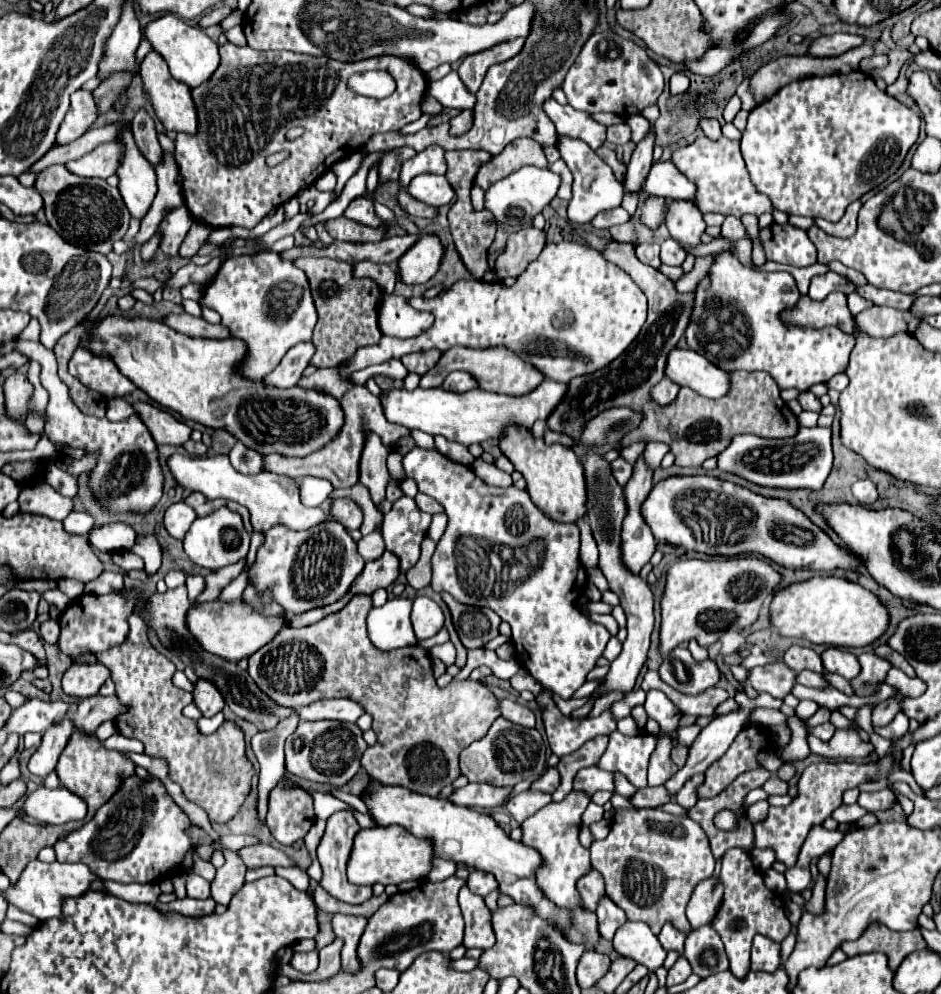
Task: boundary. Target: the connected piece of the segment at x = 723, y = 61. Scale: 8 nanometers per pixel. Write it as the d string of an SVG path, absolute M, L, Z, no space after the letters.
M709 50L699 62L685 62L685 68L695 74L717 74L731 64L731 50Z

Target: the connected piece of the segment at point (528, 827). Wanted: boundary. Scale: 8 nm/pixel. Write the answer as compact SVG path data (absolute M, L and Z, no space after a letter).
M571 790L561 802L551 802L543 806L539 812L535 812L521 824L523 844L539 850L545 860L545 866L537 870L537 884L547 894L547 898L553 900L557 906L575 908L581 904L575 882L591 868L591 862L589 862L589 850L579 844L577 834L581 826L581 814L589 802L591 802L589 794Z

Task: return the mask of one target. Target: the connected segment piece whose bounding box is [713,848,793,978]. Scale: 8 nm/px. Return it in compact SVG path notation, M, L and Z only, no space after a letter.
M741 848L727 850L723 864L721 864L721 882L725 886L725 894L723 894L723 904L713 920L713 928L717 930L717 934L721 936L721 940L725 944L731 972L737 978L743 978L747 974L747 970L750 970L753 936L763 934L763 936L771 938L773 942L781 944L789 936L793 926L785 914L783 900L779 900L779 904L777 904L777 894L771 892L769 888L765 888L761 872L753 866L751 856L747 852L743 852Z

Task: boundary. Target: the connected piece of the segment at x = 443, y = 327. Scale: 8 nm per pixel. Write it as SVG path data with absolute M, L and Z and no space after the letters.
M579 242L547 244L543 248L543 254L539 254L539 258L527 266L527 270L517 278L517 282L511 288L507 288L503 282L457 280L451 288L447 288L443 294L431 300L409 298L409 302L417 310L427 310L435 316L431 328L425 330L419 338L409 340L383 336L381 342L377 346L369 346L367 352L355 352L347 360L343 374L353 374L371 364L381 364L391 358L401 358L405 354L429 348L439 348L441 352L445 352L453 346L465 346L475 350L505 346L519 358L535 366L545 378L567 384L571 382L571 378L597 372L605 368L609 362L613 362L617 356L621 356L629 348L629 344L637 338L647 318L647 300L645 294L639 290L639 286L619 266L607 262L601 252Z

